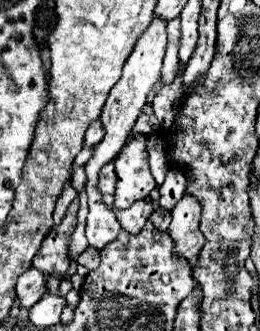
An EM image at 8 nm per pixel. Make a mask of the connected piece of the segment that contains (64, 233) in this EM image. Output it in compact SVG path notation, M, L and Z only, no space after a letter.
M74 199L68 207L68 213L64 215L60 225L54 225L54 229L46 235L42 241L40 251L34 257L34 267L40 269L44 275L64 275L68 271L68 255L66 245L70 241L70 235L76 229L76 213L78 213L78 199Z

